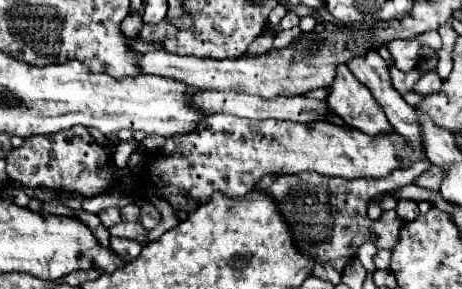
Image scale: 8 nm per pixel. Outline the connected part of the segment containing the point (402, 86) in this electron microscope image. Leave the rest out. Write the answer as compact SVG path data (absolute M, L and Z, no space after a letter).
M389 67L389 73L391 73L391 83L397 87L397 91L399 91L401 95L409 93L409 91L411 91L411 87L413 87L413 85L419 81L419 77L421 77L421 73L419 73L419 71L403 73L403 71L395 69L395 67Z

